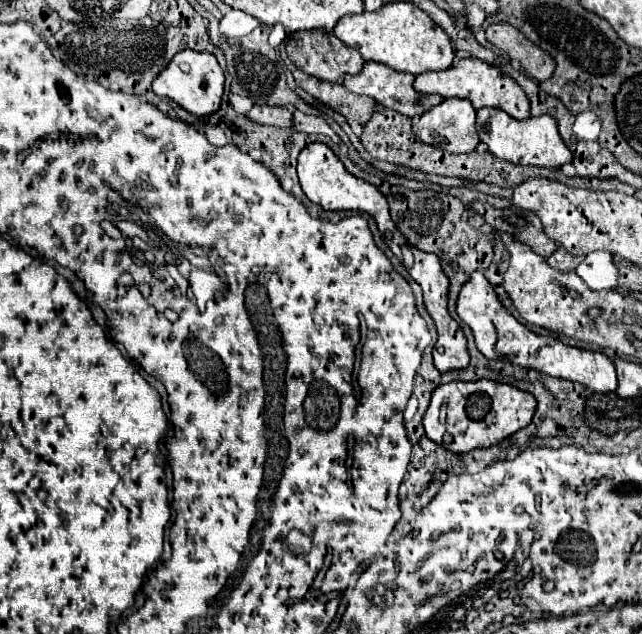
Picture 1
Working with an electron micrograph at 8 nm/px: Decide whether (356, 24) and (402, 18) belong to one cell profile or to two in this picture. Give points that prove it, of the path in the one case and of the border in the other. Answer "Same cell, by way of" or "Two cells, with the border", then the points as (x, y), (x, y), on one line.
Same cell, by way of (379, 19)

